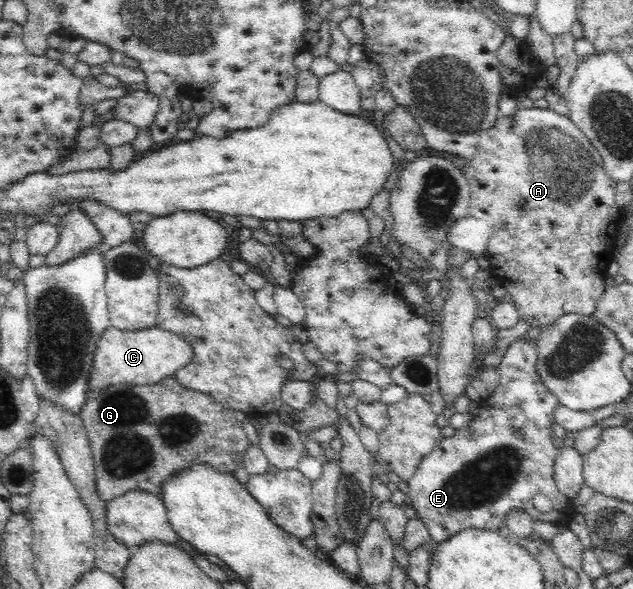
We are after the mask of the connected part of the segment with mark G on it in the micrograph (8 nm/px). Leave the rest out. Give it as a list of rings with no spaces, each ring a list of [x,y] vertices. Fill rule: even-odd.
[[[172,376],[150,386],[124,384],[98,393],[87,391],[85,397],[80,416],[93,451],[94,487],[106,503],[134,490],[146,491],[161,499],[165,483],[194,464],[206,464],[215,472],[224,474],[234,474],[243,466],[249,442],[242,422],[210,395],[180,386]]]

